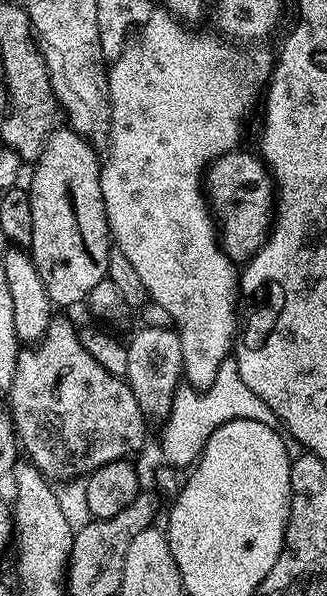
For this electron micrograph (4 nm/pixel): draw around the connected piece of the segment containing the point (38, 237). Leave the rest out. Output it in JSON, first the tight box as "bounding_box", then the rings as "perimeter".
{"bounding_box":[26,126,110,308],"perimeter":[[[56,126],[48,133],[48,141],[40,151],[40,157],[34,161],[33,168],[36,169],[32,172],[32,185],[26,188],[32,211],[30,255],[38,266],[38,274],[42,274],[46,294],[52,299],[53,305],[59,307],[60,304],[64,308],[71,304],[83,305],[90,290],[94,290],[94,286],[98,286],[98,282],[102,282],[108,275],[110,233],[100,185],[100,166],[97,149],[89,141],[83,140],[70,127]]]}

